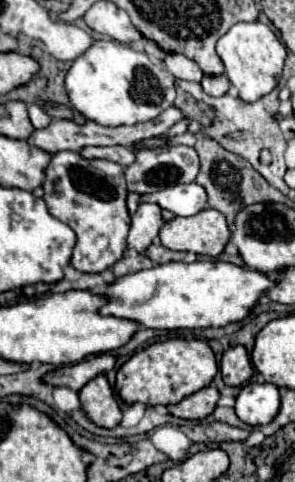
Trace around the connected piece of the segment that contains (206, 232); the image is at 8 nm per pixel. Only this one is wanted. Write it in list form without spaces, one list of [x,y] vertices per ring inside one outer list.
[[[203,209],[193,217],[175,217],[159,231],[161,245],[173,251],[191,251],[217,257],[231,239],[227,221],[215,209]]]

